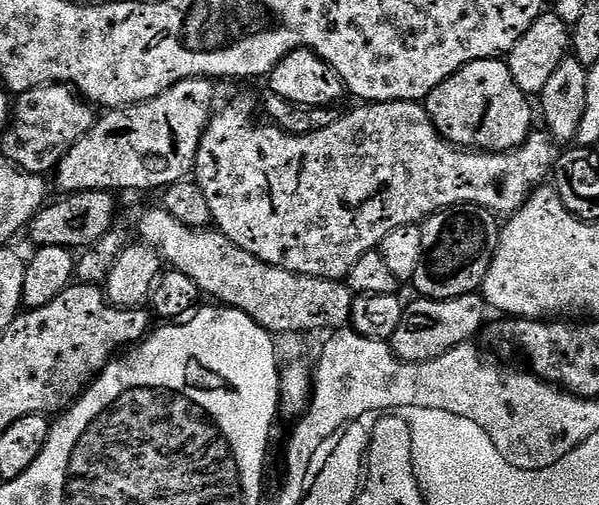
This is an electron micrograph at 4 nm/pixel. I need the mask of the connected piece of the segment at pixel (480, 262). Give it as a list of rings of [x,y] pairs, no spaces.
[[[458,206],[445,208],[435,213],[421,224],[425,254],[427,257],[427,272],[429,268],[429,280],[418,279],[417,288],[422,297],[431,300],[454,300],[460,296],[472,296],[484,285],[487,274],[493,265],[493,259],[497,256],[497,250],[501,246],[502,229],[497,228],[498,217],[494,213],[476,206]]]

